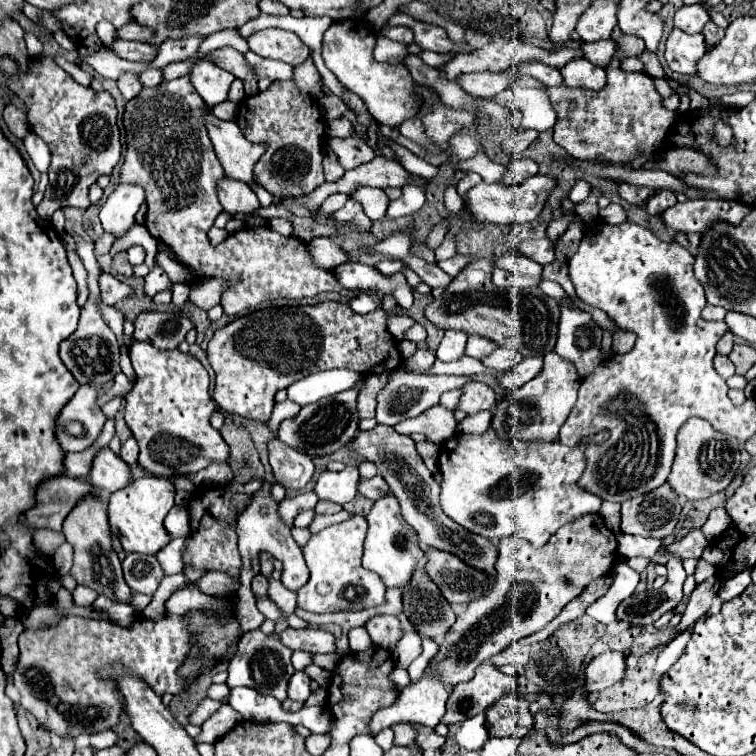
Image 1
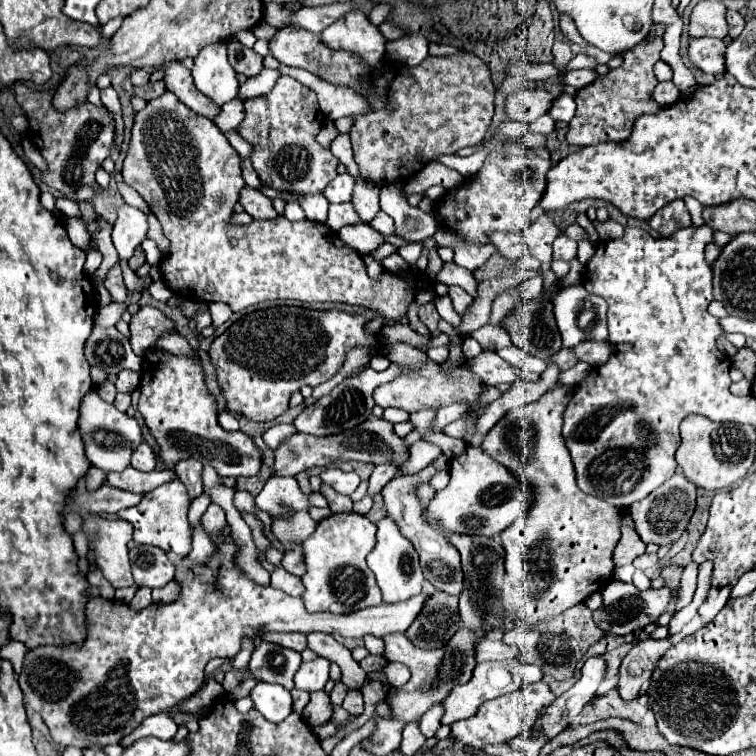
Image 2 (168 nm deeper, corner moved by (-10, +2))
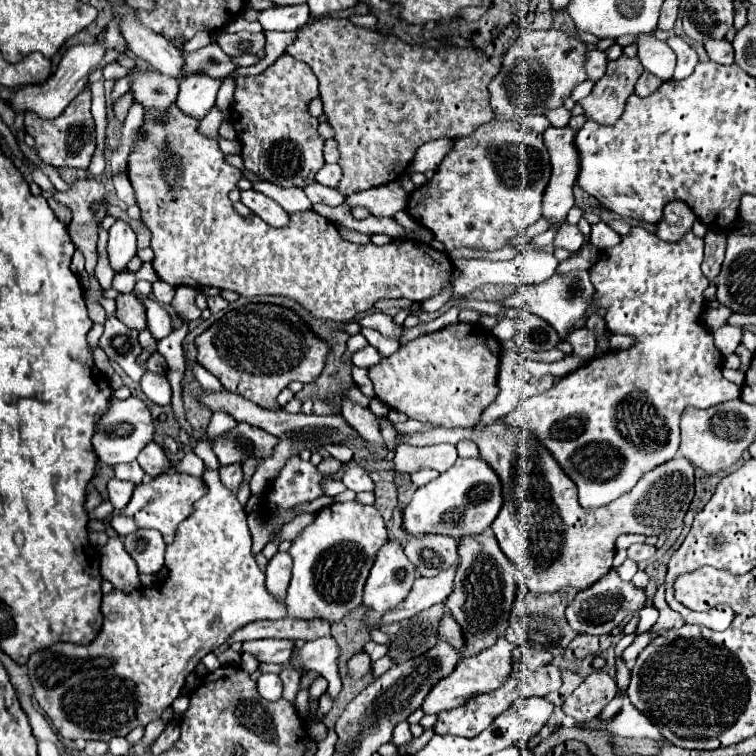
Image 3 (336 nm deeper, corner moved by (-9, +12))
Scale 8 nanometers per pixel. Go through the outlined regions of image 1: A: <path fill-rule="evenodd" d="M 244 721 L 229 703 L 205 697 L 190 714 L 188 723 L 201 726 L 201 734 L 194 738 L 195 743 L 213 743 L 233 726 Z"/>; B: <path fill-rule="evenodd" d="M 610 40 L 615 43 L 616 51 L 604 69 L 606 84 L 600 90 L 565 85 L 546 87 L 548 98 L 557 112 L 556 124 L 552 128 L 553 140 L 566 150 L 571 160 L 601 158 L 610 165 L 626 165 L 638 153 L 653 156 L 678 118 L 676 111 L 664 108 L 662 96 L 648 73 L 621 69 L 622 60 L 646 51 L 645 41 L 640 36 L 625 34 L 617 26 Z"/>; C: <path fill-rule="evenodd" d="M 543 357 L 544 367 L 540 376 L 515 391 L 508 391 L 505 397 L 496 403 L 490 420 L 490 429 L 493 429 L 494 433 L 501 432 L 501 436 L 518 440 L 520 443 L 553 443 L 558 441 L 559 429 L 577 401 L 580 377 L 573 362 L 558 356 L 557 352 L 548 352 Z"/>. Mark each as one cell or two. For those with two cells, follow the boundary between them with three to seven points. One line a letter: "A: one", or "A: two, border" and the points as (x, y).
A: two, border (224, 703), (212, 714), (200, 725)
B: one
C: one

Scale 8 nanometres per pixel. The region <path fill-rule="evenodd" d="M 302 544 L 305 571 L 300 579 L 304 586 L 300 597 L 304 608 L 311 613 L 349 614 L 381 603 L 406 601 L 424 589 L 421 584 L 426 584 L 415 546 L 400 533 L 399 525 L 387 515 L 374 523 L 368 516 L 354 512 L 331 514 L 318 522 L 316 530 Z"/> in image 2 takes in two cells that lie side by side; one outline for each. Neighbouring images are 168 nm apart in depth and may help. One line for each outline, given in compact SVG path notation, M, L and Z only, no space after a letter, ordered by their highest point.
M331 514L318 522L316 530L302 543L304 575L301 577L304 608L311 613L349 614L383 603L374 573L368 568L366 556L376 544L376 523L362 514Z
M385 515L384 518L376 523L376 526L376 544L373 551L366 556L368 568L375 575L383 603L406 601L424 589L424 586L421 586L421 584L426 584L426 578L424 578L420 565L419 554L416 553L415 546L408 541L408 538L400 533L399 525L396 525L392 518Z

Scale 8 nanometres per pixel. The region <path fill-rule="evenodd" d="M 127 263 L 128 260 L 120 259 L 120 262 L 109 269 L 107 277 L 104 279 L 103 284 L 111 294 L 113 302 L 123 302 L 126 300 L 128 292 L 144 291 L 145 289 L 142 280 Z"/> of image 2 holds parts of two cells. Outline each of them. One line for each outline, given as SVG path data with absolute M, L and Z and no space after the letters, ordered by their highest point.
M120 259L119 266L122 271L122 276L124 278L125 286L128 289L128 292L131 291L144 291L145 287L142 283L142 280L140 280L139 277L137 277L136 272L131 270L129 265L127 265L128 260L122 260Z
M119 263L109 269L103 284L105 285L105 289L111 294L113 302L123 302L126 300L128 289L125 286Z

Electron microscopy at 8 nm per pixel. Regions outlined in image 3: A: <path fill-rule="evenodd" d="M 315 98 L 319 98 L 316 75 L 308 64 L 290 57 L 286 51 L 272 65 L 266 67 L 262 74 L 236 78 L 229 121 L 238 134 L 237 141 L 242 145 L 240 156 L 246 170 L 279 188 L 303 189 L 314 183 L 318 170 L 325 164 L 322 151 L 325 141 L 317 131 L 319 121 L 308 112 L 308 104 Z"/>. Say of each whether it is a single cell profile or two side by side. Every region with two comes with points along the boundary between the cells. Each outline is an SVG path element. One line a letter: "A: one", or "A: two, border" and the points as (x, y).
A: one

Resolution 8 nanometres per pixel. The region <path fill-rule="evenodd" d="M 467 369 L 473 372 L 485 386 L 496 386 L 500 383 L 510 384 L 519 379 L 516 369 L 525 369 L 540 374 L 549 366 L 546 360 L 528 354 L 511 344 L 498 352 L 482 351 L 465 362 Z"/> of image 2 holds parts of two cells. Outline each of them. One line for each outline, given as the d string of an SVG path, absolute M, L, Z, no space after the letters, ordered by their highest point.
M511 344L508 348L503 348L503 350L498 350L496 354L504 362L508 362L513 369L525 369L541 375L546 370L546 367L549 366L549 362L546 362L546 360L528 354L524 350L519 349L518 346L515 346L515 344Z
M482 351L465 362L467 369L473 372L485 386L496 386L500 383L510 384L519 379L516 369L504 362L496 352Z

